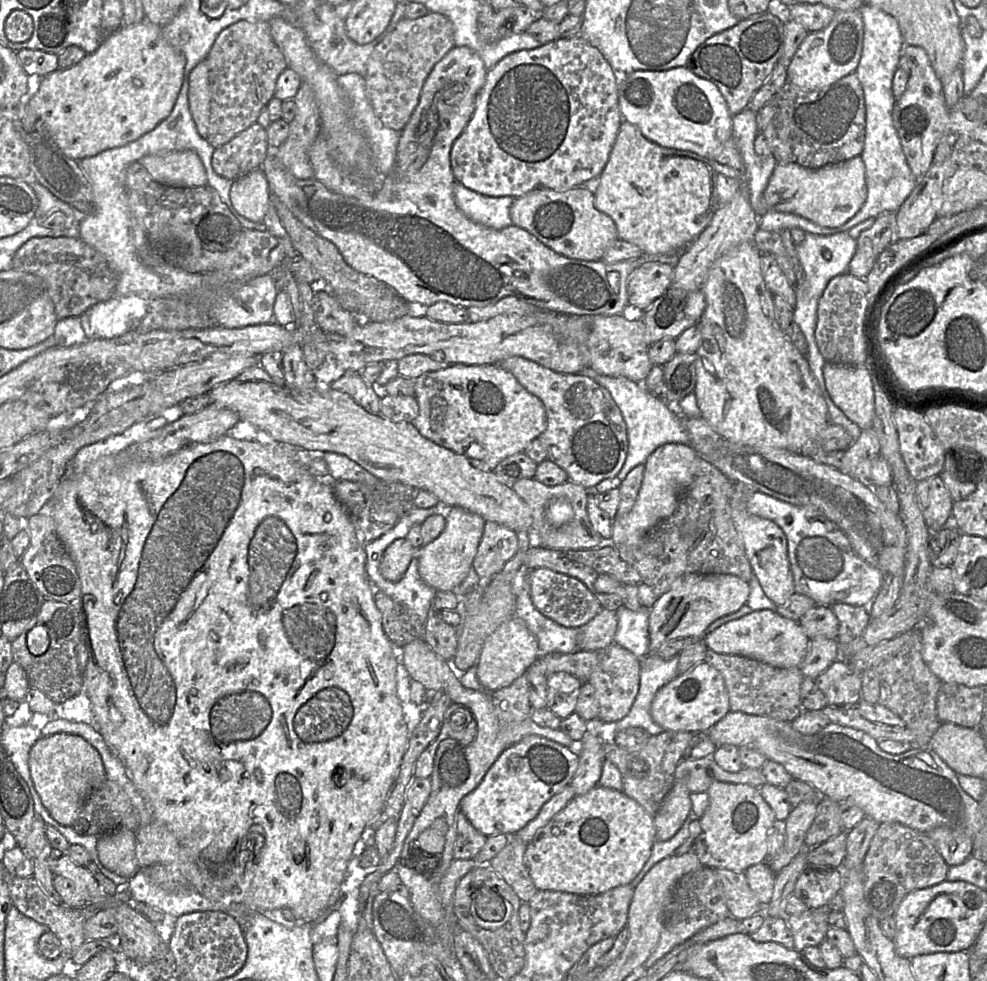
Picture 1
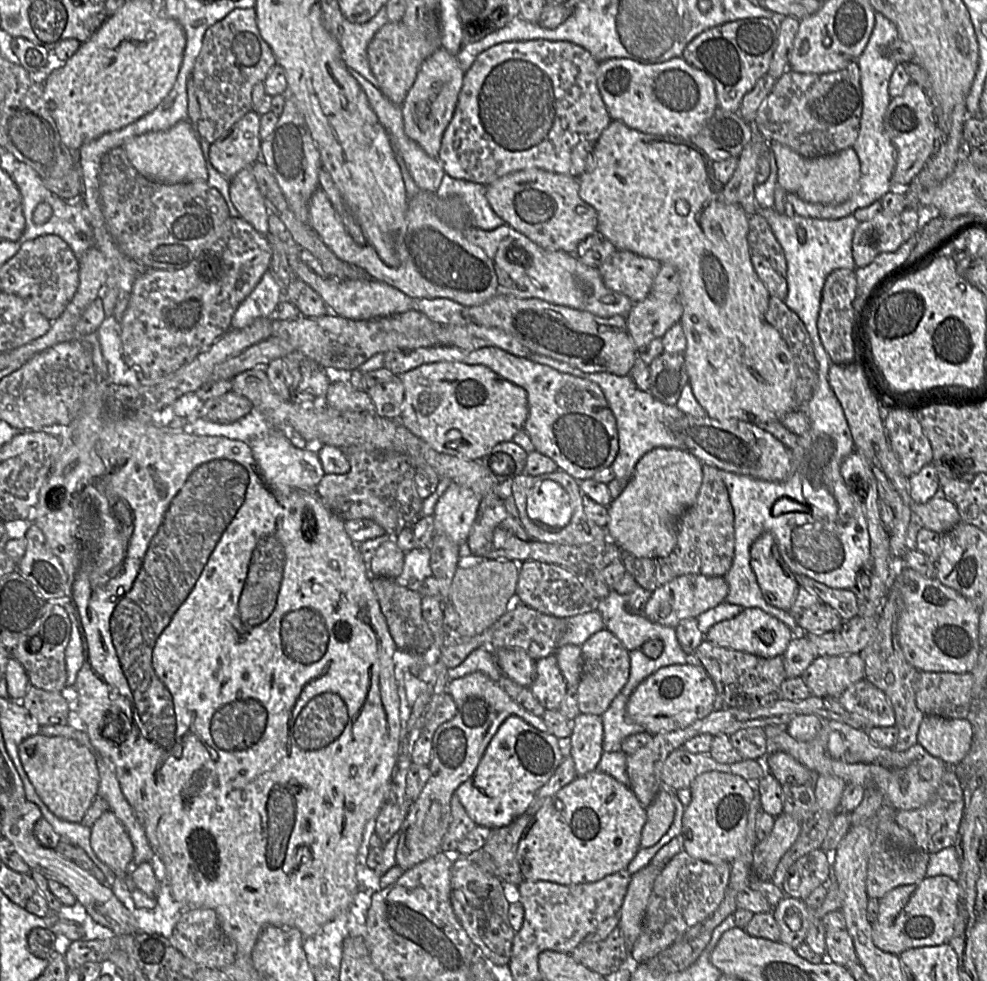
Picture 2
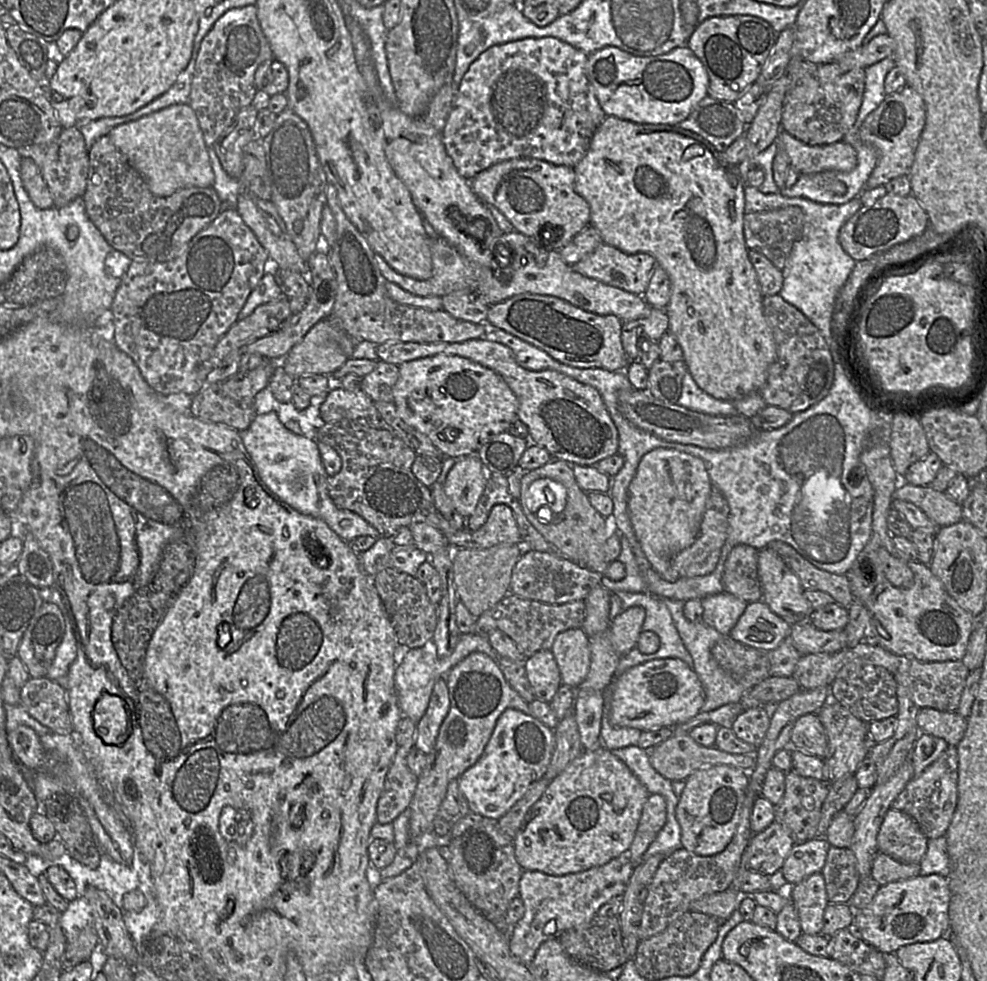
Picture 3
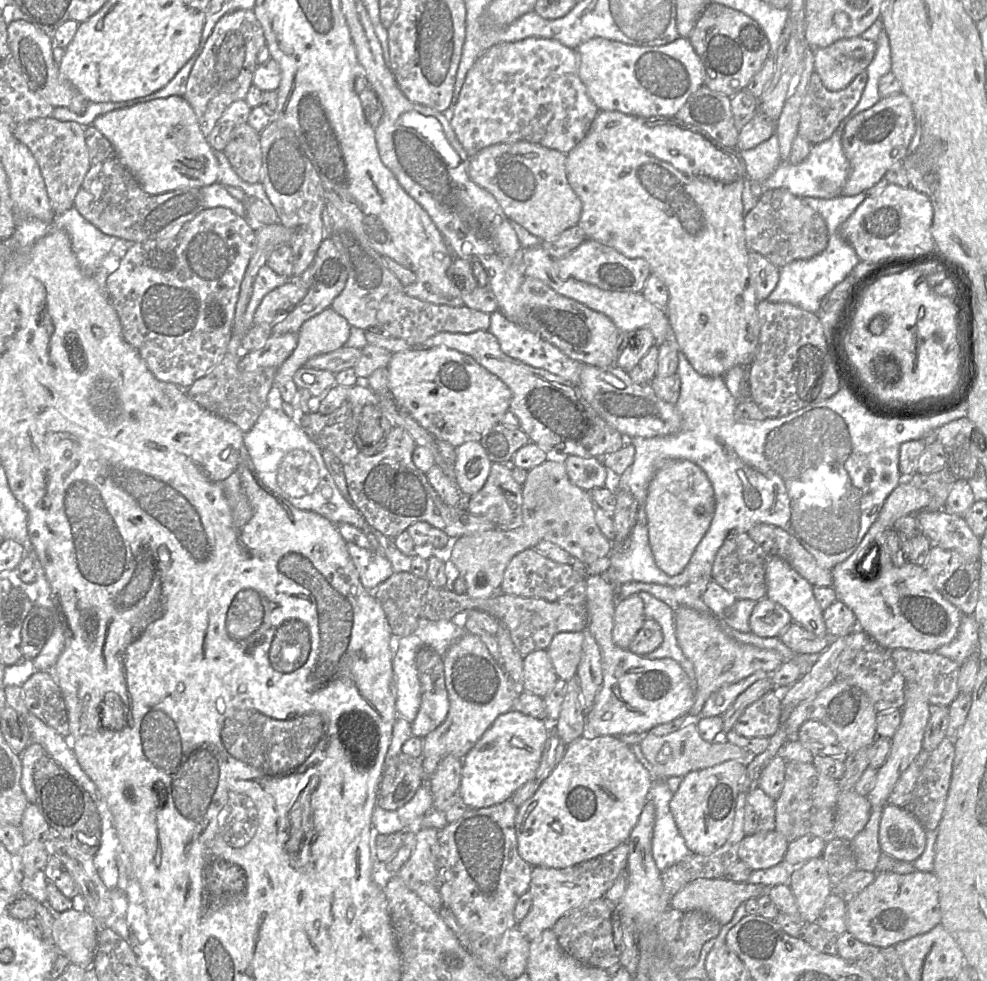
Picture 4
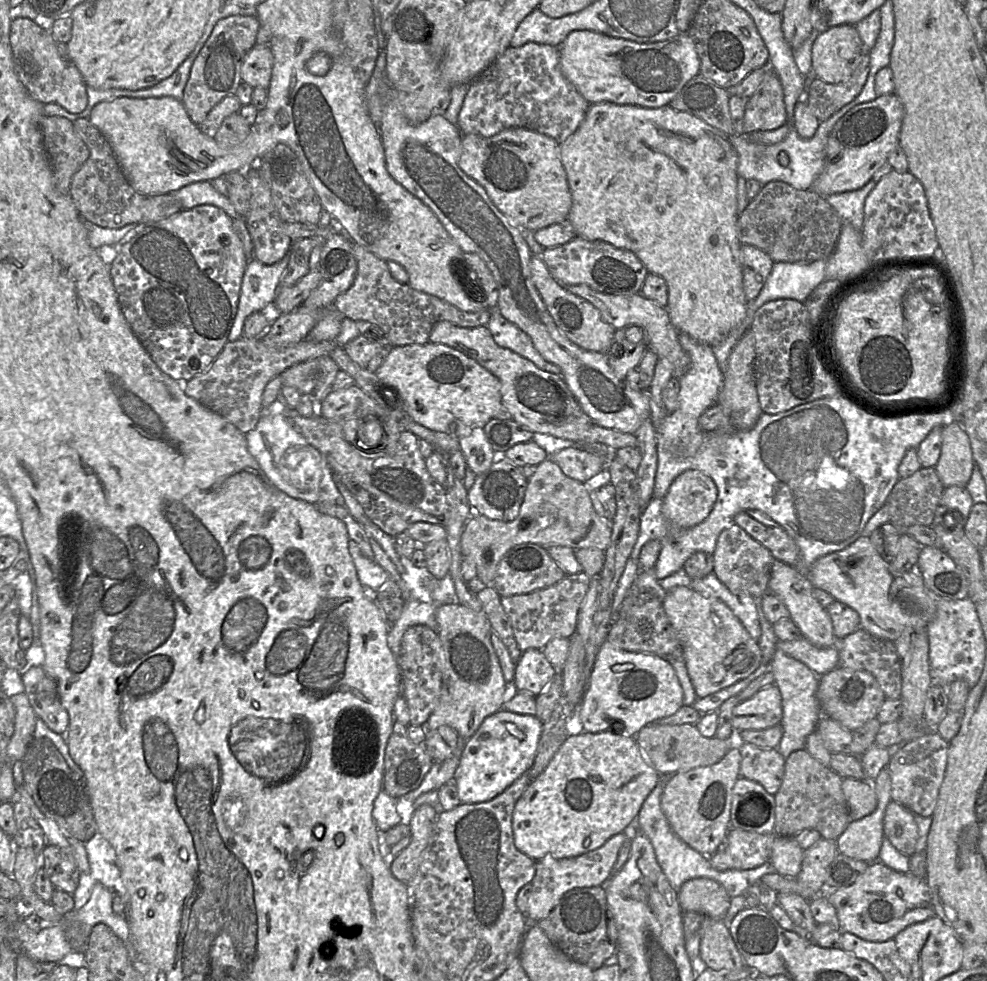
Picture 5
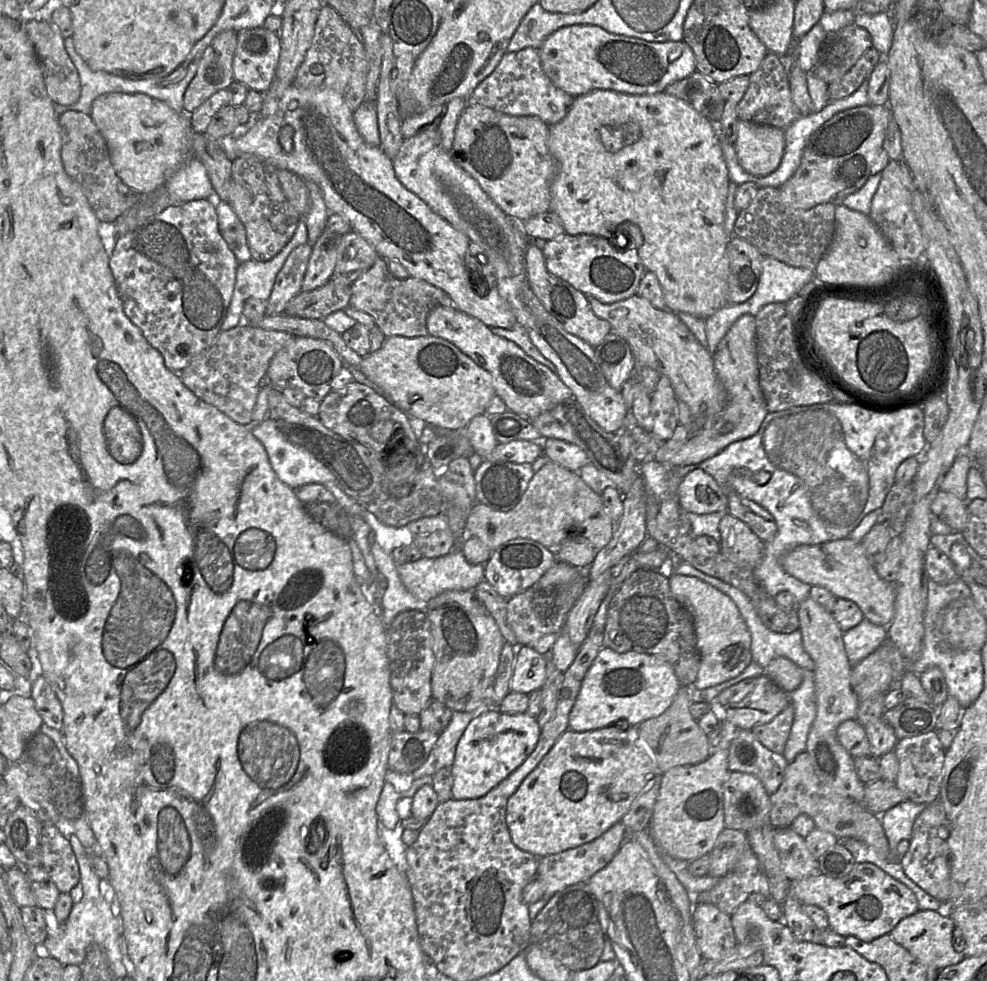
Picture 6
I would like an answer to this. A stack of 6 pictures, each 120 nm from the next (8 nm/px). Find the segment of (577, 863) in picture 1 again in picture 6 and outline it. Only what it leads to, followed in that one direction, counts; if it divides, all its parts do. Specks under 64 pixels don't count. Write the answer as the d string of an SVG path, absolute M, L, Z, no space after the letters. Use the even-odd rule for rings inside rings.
M614 726L585 732L569 729L509 798L506 824L512 842L537 858L589 843L622 821L633 802L658 773L656 762L643 744L636 726L630 726L627 731Z

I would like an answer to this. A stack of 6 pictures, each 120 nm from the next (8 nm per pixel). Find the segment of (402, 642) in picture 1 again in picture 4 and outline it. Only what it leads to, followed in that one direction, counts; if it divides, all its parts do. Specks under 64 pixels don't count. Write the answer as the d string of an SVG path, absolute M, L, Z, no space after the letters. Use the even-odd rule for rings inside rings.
M411 571L394 572L375 589L374 595L386 614L391 632L398 637L412 634L419 625L452 620L457 614L467 614L470 610L489 613L489 599L472 598L467 593L458 594L454 590L436 588L425 577L418 577Z

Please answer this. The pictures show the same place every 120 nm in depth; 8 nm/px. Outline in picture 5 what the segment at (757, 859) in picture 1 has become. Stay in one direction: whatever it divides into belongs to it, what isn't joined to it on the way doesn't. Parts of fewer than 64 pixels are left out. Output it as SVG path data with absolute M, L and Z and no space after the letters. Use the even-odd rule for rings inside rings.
M736 739L717 763L672 774L663 785L661 808L674 833L689 847L710 856L722 849L730 829L732 789L740 777L741 754Z

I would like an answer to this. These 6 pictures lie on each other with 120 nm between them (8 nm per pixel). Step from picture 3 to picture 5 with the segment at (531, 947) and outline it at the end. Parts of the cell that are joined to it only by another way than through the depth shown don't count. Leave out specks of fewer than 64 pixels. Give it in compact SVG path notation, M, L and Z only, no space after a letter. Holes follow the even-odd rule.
M636 826L628 828L625 832L611 837L600 848L577 857L564 859L544 858L536 861L536 872L532 880L533 891L529 899L526 919L533 923L545 919L561 898L572 889L604 886L612 876L612 869L618 859L621 846L628 838L632 839L632 835L636 830L638 830Z

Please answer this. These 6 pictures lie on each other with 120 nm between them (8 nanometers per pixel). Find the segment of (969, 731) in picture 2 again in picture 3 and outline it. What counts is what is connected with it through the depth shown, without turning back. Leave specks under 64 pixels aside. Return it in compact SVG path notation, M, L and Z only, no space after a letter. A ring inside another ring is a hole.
M922 708L917 716L921 733L944 739L948 745L957 746L963 738L967 719L957 712L940 711L934 708Z

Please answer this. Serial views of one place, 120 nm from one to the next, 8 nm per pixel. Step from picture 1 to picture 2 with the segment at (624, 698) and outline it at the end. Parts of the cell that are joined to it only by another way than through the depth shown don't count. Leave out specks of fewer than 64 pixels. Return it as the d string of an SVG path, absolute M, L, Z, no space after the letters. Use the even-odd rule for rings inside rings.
M606 628L593 634L581 647L583 669L577 688L580 712L602 716L629 679L629 650Z

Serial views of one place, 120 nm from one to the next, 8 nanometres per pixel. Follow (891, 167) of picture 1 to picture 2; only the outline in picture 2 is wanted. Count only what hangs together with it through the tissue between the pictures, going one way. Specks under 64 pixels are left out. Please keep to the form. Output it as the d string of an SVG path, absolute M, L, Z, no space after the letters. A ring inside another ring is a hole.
M881 13L875 14L875 25L869 41L857 59L860 70L860 84L862 93L862 117L858 137L853 149L860 161L861 176L853 195L844 203L838 205L824 205L810 203L800 199L793 193L786 194L785 205L790 205L794 212L806 218L839 219L852 215L858 208L871 205L891 190L891 178L896 166L896 150L884 130L884 115L890 104L889 83L897 67L897 63L883 55L883 49L899 38L899 33L892 21Z

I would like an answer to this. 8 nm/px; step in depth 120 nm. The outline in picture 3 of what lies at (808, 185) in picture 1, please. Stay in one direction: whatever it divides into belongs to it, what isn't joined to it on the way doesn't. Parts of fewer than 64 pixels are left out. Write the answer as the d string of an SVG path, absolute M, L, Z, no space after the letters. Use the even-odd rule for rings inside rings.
M780 131L775 143L789 157L790 166L799 174L814 174L824 171L850 172L857 165L855 149L843 141L825 145L807 145Z

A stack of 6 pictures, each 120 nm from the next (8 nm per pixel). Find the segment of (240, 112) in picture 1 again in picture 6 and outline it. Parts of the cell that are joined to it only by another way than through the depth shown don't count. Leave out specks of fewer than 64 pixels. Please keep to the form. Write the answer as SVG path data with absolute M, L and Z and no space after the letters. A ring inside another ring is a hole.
M233 30L222 31L214 37L184 93L185 114L192 114L211 95L227 89L235 81L232 64L236 47L237 32Z

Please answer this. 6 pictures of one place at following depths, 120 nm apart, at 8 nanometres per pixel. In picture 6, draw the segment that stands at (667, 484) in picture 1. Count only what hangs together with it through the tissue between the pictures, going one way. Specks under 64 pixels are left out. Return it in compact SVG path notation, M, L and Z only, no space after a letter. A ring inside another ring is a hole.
M699 468L683 477L677 495L681 509L688 513L703 515L728 510L728 496L711 475Z

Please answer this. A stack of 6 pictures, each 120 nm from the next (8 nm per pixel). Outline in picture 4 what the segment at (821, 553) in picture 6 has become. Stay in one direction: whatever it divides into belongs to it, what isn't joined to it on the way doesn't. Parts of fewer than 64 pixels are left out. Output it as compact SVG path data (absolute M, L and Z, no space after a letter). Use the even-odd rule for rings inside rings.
M880 521L872 524L856 550L831 569L832 588L838 600L853 611L857 627L882 647L890 650L904 648L922 652L936 651L953 640L963 614L939 593L922 566L907 560L902 566L893 563L885 540L886 529Z

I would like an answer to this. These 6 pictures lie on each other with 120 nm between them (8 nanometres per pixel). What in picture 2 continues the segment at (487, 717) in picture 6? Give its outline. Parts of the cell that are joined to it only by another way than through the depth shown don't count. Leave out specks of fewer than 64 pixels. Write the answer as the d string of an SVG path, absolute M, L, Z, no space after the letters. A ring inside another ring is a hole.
M511 715L492 738L474 774L463 782L455 793L477 826L491 830L507 826L527 811L538 791L554 775L567 754L569 754L569 739L558 739L549 732L538 730L520 717Z

